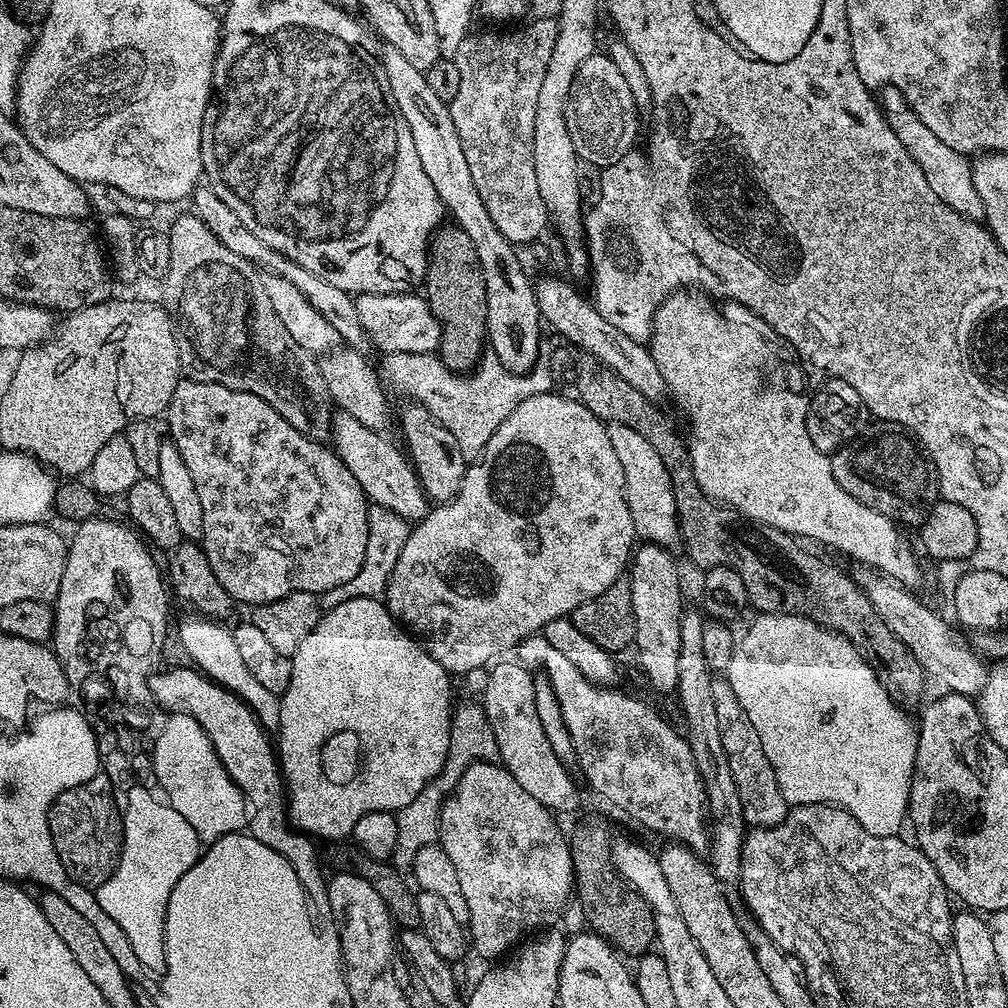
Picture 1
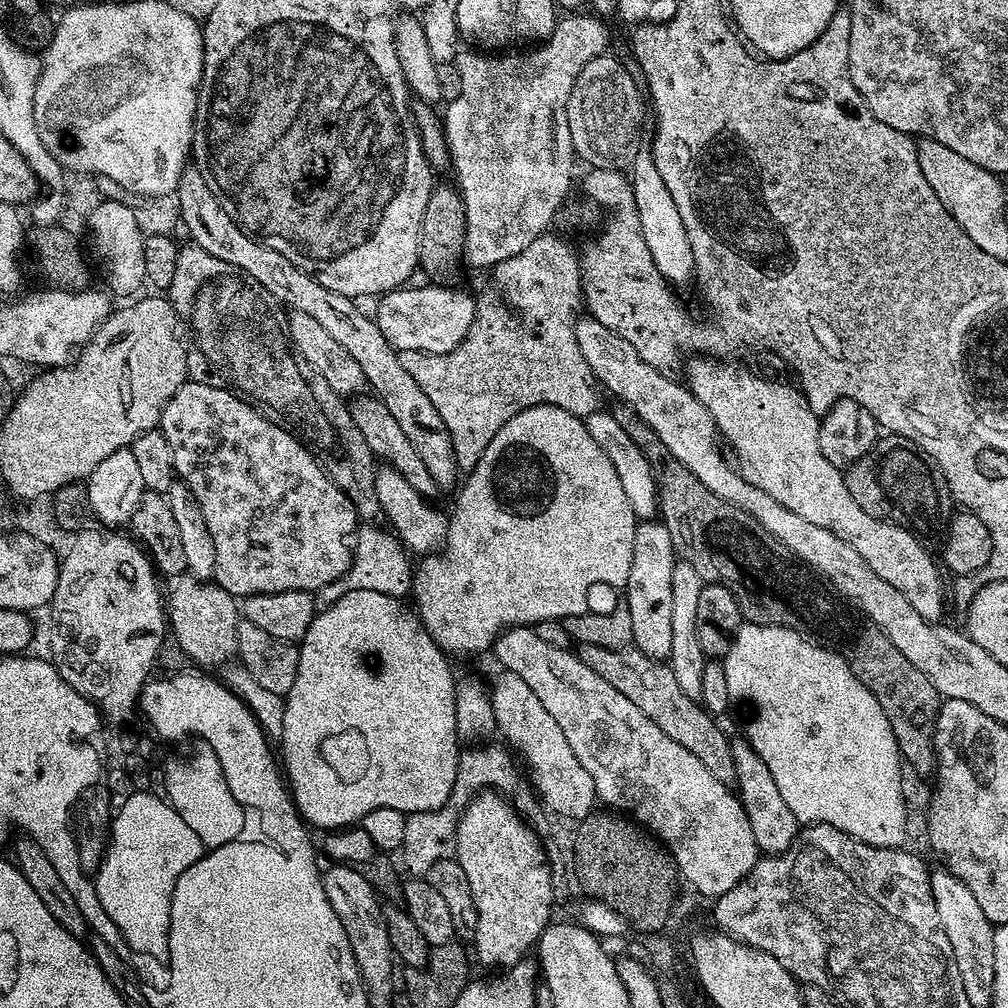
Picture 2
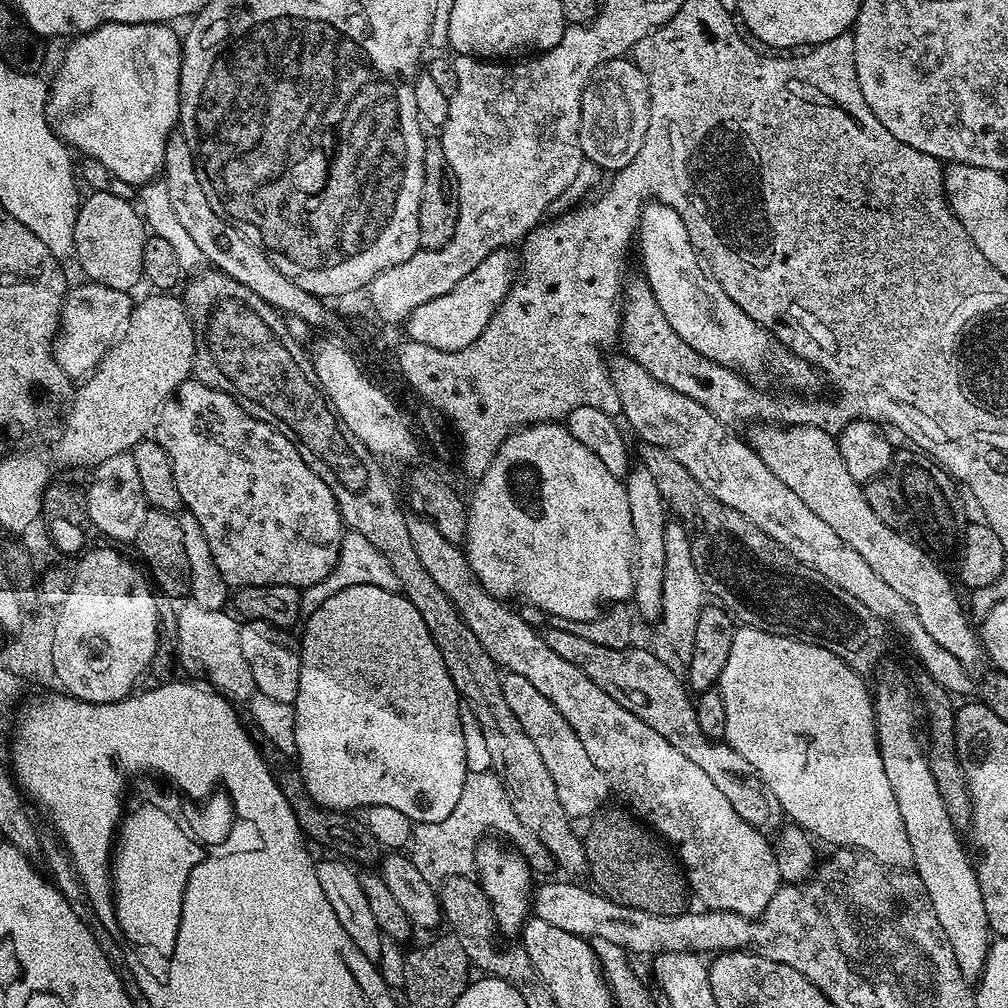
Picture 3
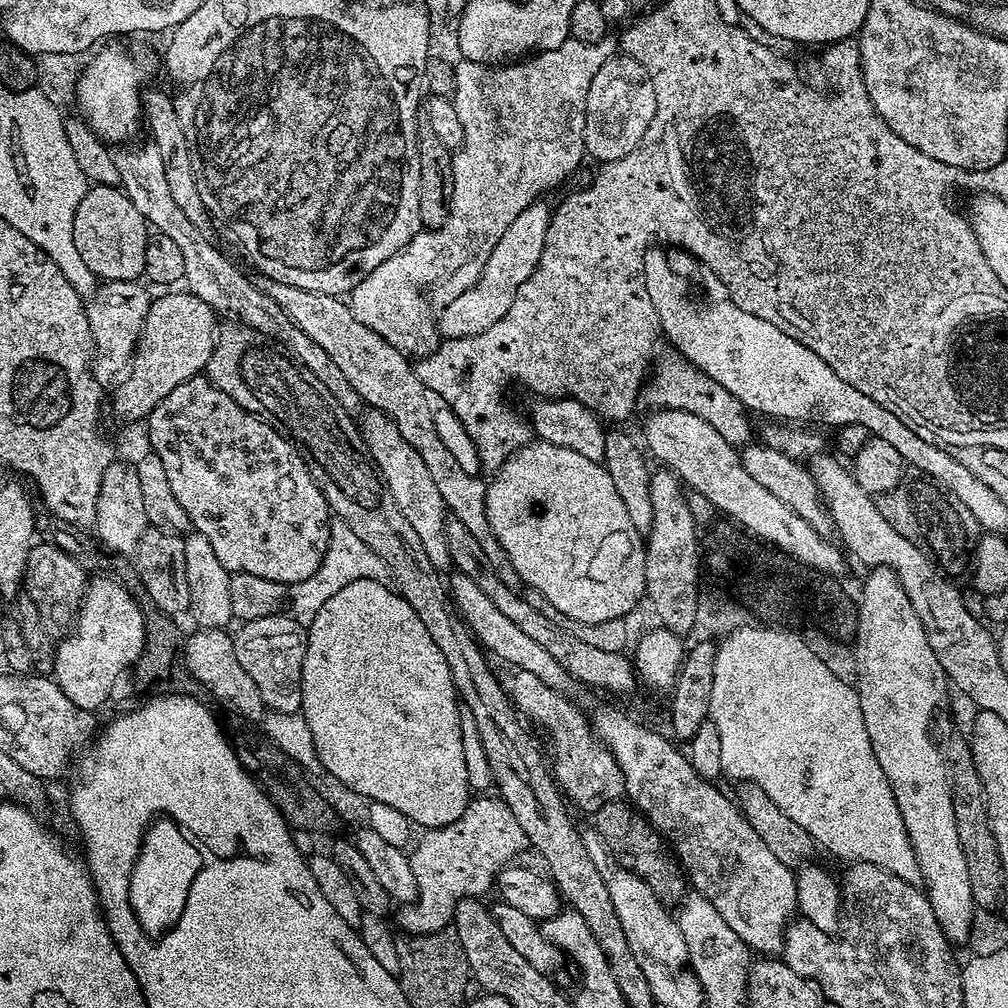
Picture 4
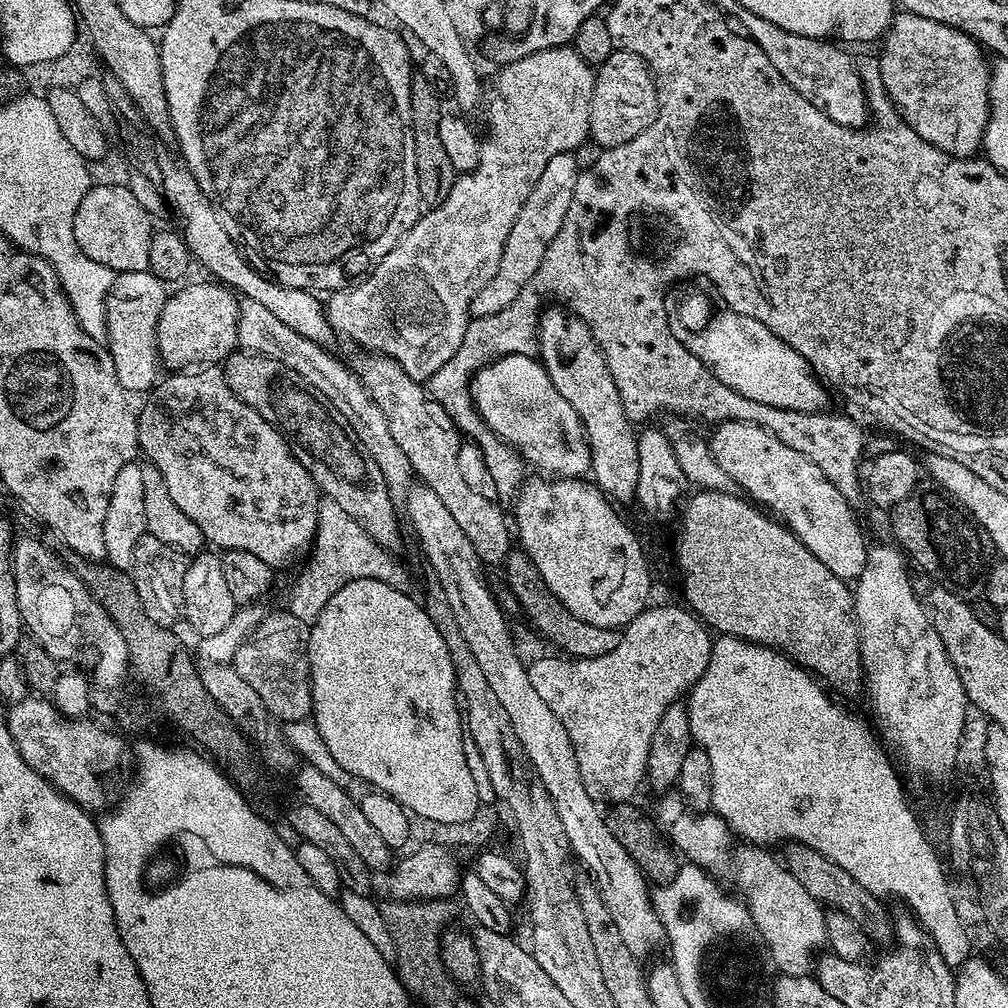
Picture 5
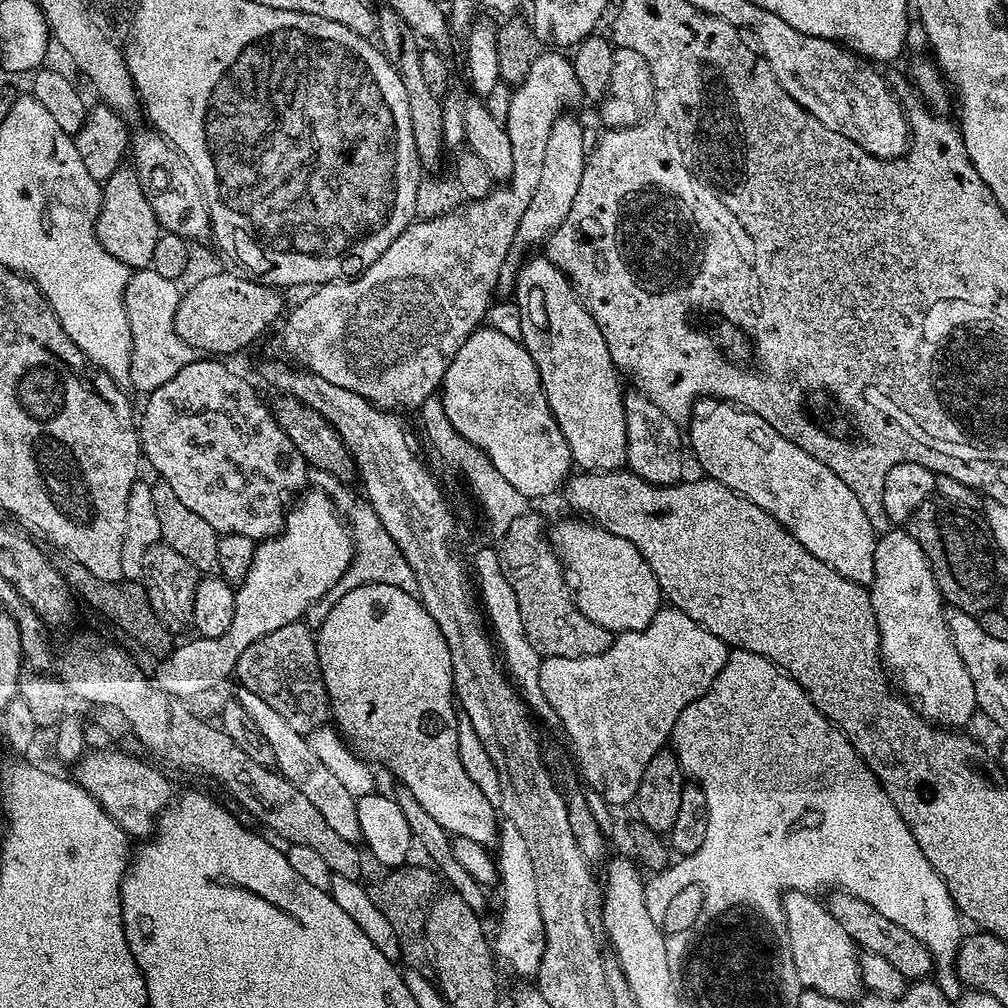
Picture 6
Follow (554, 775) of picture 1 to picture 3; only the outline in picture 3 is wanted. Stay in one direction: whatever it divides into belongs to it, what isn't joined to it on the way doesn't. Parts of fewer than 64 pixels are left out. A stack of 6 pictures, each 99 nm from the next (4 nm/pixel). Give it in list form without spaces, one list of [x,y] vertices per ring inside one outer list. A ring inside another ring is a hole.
[[[507,673],[502,682],[502,694],[506,694],[506,702],[510,710],[514,710],[514,718],[522,722],[522,730],[530,734],[530,742],[534,742],[538,754],[542,754],[542,762],[546,762],[546,770],[550,770],[550,778],[554,778],[554,790],[558,790],[558,802],[562,802],[562,810],[570,818],[576,816],[591,817],[605,807],[607,796],[610,796],[608,776],[586,754],[582,742],[578,742],[578,734],[570,730],[570,722],[558,714],[554,702],[546,698],[531,682],[526,682],[522,674]]]

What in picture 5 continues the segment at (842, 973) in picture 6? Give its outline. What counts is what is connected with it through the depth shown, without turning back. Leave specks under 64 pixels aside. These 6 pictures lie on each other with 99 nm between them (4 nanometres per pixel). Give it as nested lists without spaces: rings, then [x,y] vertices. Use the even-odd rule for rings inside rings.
[[[676,794],[661,795],[659,800],[654,816],[673,849],[689,865],[696,865],[717,881],[737,888],[740,900],[754,918],[754,926],[758,926],[763,947],[772,951],[772,960],[783,975],[809,975],[821,951],[819,948],[826,944],[826,912],[822,905],[790,874],[787,866],[768,853],[771,851],[767,847],[736,842],[732,848],[734,833],[722,817],[697,814]]]

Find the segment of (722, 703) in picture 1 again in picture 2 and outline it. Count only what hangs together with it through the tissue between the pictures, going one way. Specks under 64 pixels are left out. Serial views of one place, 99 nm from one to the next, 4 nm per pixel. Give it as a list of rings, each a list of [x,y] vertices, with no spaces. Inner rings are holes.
[[[747,739],[732,740],[734,754],[734,770],[736,771],[735,791],[746,810],[746,818],[750,818],[750,830],[754,830],[754,842],[760,847],[761,853],[779,856],[796,842],[800,834],[801,823],[797,820],[794,810],[786,806],[786,798],[778,794],[778,786],[774,782],[774,774],[766,770],[762,758],[748,745]]]

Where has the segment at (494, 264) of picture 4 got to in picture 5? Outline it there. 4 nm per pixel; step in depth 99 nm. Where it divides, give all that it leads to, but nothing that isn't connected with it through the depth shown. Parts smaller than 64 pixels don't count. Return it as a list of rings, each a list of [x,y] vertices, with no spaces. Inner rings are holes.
[[[563,152],[550,158],[550,162],[546,162],[542,178],[534,182],[530,198],[526,198],[518,218],[514,218],[514,226],[510,226],[510,234],[502,250],[502,262],[494,278],[490,278],[490,282],[486,282],[486,286],[482,286],[482,290],[478,290],[478,294],[472,299],[473,317],[493,316],[498,314],[498,310],[506,310],[510,302],[514,302],[514,298],[522,294],[522,290],[534,278],[534,274],[538,274],[538,266],[542,266],[542,258],[546,258],[546,250],[550,242],[554,242],[554,234],[562,230],[566,210],[570,210],[570,202],[574,198],[574,186],[581,173],[581,169],[576,168],[576,158],[571,152]]]

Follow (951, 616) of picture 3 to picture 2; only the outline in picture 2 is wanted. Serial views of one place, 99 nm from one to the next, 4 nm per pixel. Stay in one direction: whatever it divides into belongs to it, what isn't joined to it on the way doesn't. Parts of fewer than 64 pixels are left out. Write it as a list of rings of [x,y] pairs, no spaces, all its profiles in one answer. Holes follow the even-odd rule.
[[[697,355],[695,358],[687,361],[686,372],[688,368],[688,380],[686,379],[686,386],[695,394],[698,402],[702,402],[702,406],[706,406],[706,410],[710,410],[710,414],[714,418],[716,429],[719,430],[723,443],[727,445],[730,452],[730,447],[732,447],[733,453],[731,452],[731,455],[734,457],[734,464],[740,476],[746,478],[746,482],[750,482],[750,486],[766,490],[766,494],[770,494],[770,498],[775,498],[778,502],[782,502],[782,506],[786,506],[786,510],[794,510],[794,514],[806,518],[806,522],[814,522],[814,526],[822,526],[822,530],[830,530],[834,534],[838,534],[838,538],[842,538],[842,542],[850,542],[850,546],[854,546],[854,550],[858,550],[858,554],[862,554],[862,558],[866,558],[870,570],[874,570],[874,574],[878,574],[878,578],[890,582],[890,586],[894,586],[894,590],[898,590],[902,594],[902,598],[906,598],[910,602],[910,606],[914,606],[914,610],[918,610],[918,614],[922,614],[922,618],[933,622],[939,621],[941,617],[943,617],[940,615],[944,612],[944,584],[940,581],[941,569],[938,567],[938,564],[938,569],[936,569],[936,564],[932,561],[931,554],[920,545],[923,544],[921,537],[917,536],[914,532],[909,532],[907,527],[893,524],[887,520],[880,520],[876,516],[872,516],[866,510],[862,510],[862,506],[858,506],[858,502],[854,502],[854,494],[850,494],[850,490],[844,481],[844,472],[839,468],[835,468],[835,466],[826,459],[826,454],[822,454],[822,446],[818,446],[820,416],[808,408],[804,395],[799,387],[792,385],[791,388],[788,384],[779,384],[776,380],[767,380],[764,376],[755,376],[750,369],[743,368],[743,366],[738,363],[740,362],[721,362],[719,359],[709,358],[705,355]]]

